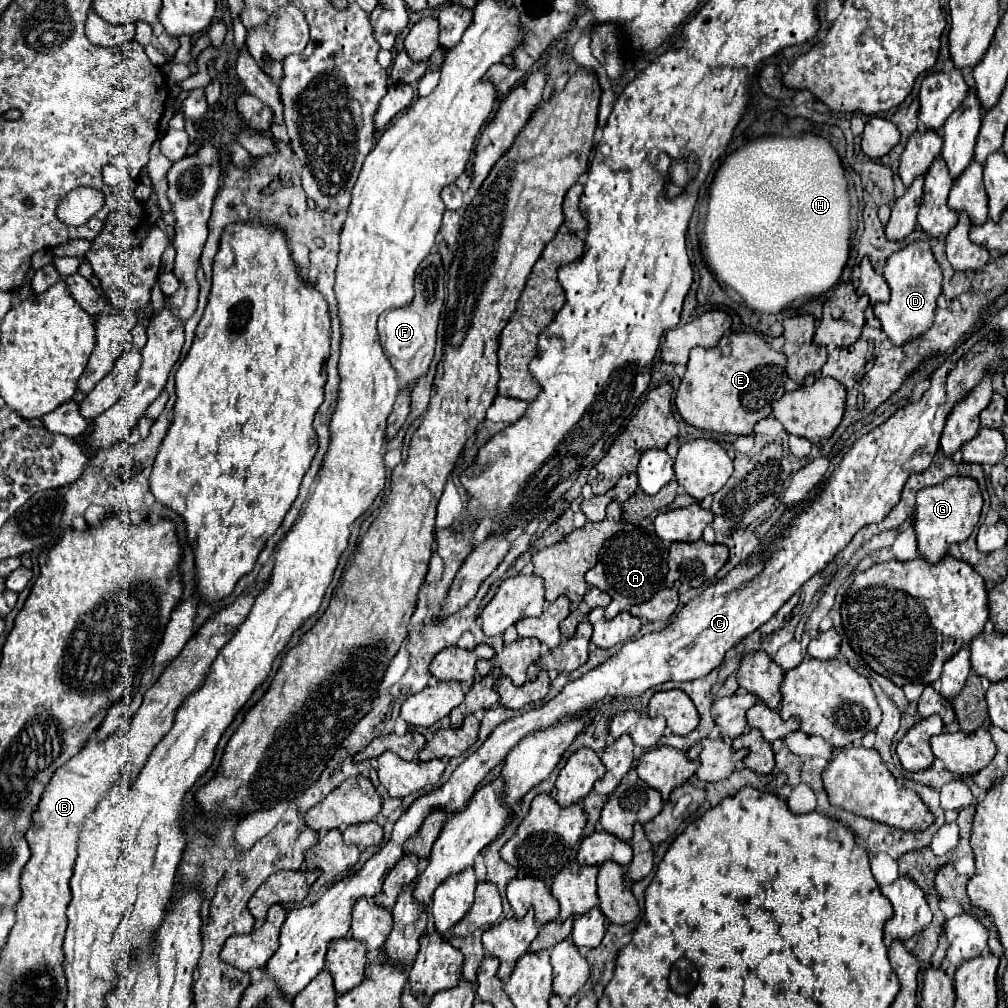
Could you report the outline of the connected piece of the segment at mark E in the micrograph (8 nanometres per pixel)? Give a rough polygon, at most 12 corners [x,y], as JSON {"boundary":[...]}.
{"boundary":[[754,333],[694,347],[676,391],[698,429],[752,435],[786,355]]}

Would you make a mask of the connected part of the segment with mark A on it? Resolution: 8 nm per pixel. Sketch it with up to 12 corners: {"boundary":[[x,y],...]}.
{"boundary":[[652,527],[612,535],[586,583],[606,619],[664,589],[668,543]]}

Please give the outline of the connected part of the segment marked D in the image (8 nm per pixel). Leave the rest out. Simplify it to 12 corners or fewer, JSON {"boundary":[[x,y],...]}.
{"boundary":[[926,241],[888,257],[874,313],[894,347],[934,323],[942,271]]}

